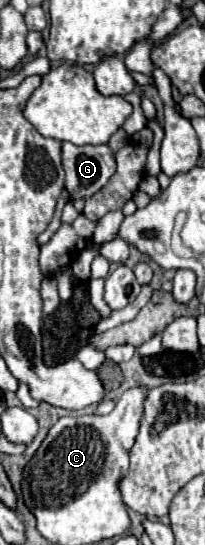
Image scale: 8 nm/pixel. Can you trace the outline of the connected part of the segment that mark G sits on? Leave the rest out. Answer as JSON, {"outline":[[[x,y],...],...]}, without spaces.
{"outline":[[[63,143],[63,169],[65,169],[65,189],[69,191],[71,199],[89,199],[95,195],[115,173],[115,153],[109,145],[73,145]]]}

